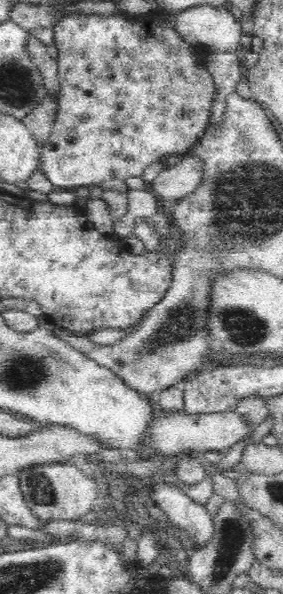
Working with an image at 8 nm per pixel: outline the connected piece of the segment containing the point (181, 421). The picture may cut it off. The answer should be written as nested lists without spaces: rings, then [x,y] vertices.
[[[237,411],[204,412],[203,414],[173,413],[173,417],[159,417],[155,421],[155,439],[153,449],[165,453],[165,456],[177,453],[219,451],[227,453],[232,445],[246,440],[252,433],[253,426],[243,420]]]

